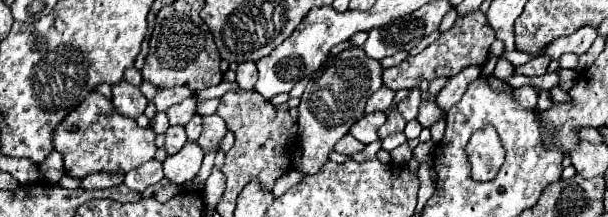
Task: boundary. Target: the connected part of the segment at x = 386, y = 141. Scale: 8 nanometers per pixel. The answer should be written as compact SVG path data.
M393 133L393 135L389 135L389 137L383 137L383 139L381 139L381 145L383 145L385 151L391 151L391 149L399 147L401 143L405 143L405 141L407 141L407 139L405 139L403 133Z

